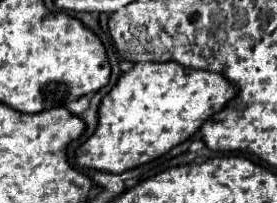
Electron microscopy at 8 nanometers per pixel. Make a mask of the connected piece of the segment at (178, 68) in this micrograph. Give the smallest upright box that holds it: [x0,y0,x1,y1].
[77,62,237,174]

